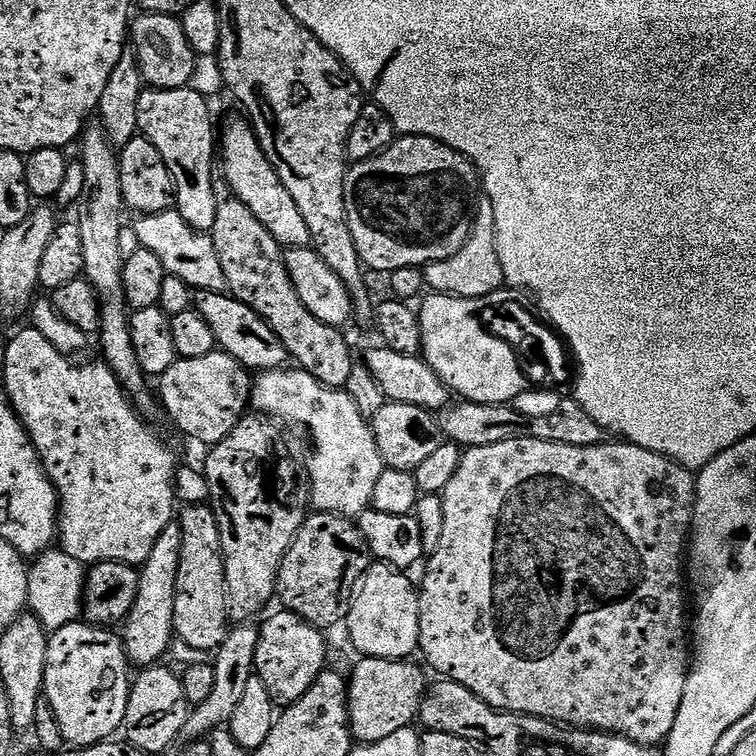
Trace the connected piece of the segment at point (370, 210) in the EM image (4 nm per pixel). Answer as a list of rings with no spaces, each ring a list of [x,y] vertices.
[[[400,136],[385,152],[369,160],[355,161],[344,177],[344,209],[350,234],[354,234],[354,246],[358,246],[365,269],[391,274],[394,270],[423,269],[426,264],[454,258],[470,238],[481,192],[480,173],[476,167],[434,138]]]

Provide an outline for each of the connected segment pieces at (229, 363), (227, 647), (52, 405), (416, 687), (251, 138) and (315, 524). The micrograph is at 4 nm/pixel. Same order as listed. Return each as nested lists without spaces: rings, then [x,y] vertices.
[[[217,350],[203,358],[178,358],[166,374],[158,377],[158,398],[190,439],[211,446],[222,443],[244,419],[250,408],[253,383],[249,369],[230,354]]]
[[[240,622],[229,631],[222,646],[216,649],[211,663],[214,670],[214,690],[207,696],[206,702],[195,705],[186,718],[186,726],[182,726],[179,743],[187,746],[196,740],[211,737],[215,728],[228,725],[234,718],[237,707],[246,691],[246,685],[254,678],[256,671],[256,655],[258,654],[259,627],[252,622]]]
[[[25,326],[3,351],[6,354],[3,391],[11,400],[16,416],[24,423],[60,498],[59,547],[85,566],[104,564],[108,560],[133,566],[144,564],[158,534],[173,523],[178,508],[175,454],[144,425],[133,401],[107,364],[75,364],[73,357],[59,352],[31,326]]]
[[[366,656],[357,659],[348,682],[348,725],[353,741],[357,745],[382,742],[397,730],[413,727],[420,715],[424,693],[430,687],[430,680],[424,677],[425,669],[412,664],[411,659],[387,660]]]
[[[247,119],[230,121],[224,132],[222,128],[222,135],[218,140],[218,156],[222,164],[224,160],[222,176],[232,187],[232,193],[248,207],[254,218],[258,218],[258,222],[262,222],[262,226],[266,226],[266,230],[270,230],[270,234],[279,242],[281,248],[287,250],[312,247],[310,230],[306,230],[302,213],[299,212],[294,198],[290,198],[290,190],[282,186],[282,178],[278,178],[274,166],[266,158],[256,131]]]
[[[313,511],[298,530],[276,579],[276,596],[283,607],[308,624],[328,630],[331,624],[347,621],[348,604],[357,582],[373,564],[359,527],[349,517]]]

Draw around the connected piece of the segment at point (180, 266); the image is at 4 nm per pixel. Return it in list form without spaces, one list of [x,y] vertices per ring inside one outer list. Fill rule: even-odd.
[[[175,210],[140,216],[134,224],[134,231],[142,248],[150,250],[162,261],[168,275],[182,278],[182,282],[205,288],[211,292],[224,292],[227,289],[226,274],[222,274],[222,262],[218,262],[218,250],[214,246],[211,235],[194,230]]]

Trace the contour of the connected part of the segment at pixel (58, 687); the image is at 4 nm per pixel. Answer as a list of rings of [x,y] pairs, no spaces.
[[[75,622],[53,631],[48,637],[46,650],[46,674],[44,675],[43,699],[54,710],[58,726],[62,730],[65,745],[72,748],[89,748],[113,739],[121,731],[126,718],[126,702],[130,687],[130,661],[124,651],[124,641],[115,631],[87,622]]]

